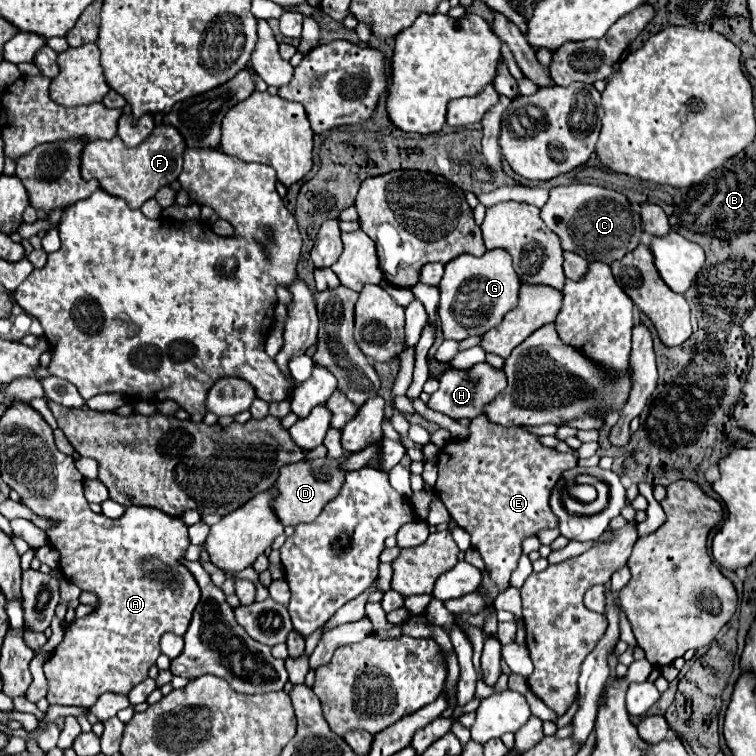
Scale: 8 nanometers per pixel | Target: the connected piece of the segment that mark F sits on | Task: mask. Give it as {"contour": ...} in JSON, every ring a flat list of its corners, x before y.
{"contour":[[161,124,155,126,151,136,135,148,123,146,117,136,111,140,89,142,87,146,83,146,81,152,81,176,85,180,95,178,101,190,105,190,107,194,123,198,131,208,141,208,141,204,153,198,161,186,169,186,179,178,183,166,183,152,185,146,181,134,173,126]]}

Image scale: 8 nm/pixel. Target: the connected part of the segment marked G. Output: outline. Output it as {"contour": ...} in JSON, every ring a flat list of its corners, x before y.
{"contour":[[491,250,485,252,485,256,481,258,463,254,451,260,445,266,445,276,439,284,439,318,443,338,463,340,467,336,481,336,487,330,495,328,503,320,503,316,515,308,519,298,519,286,521,282,511,266,511,256,505,250]]}

